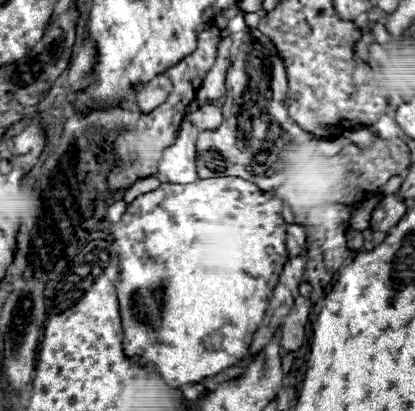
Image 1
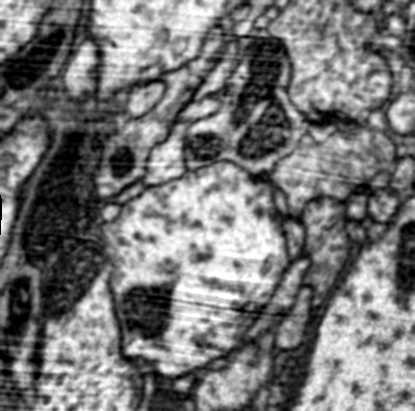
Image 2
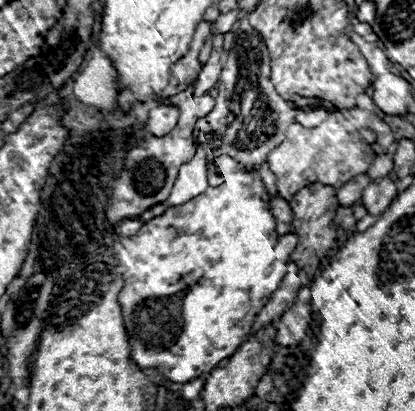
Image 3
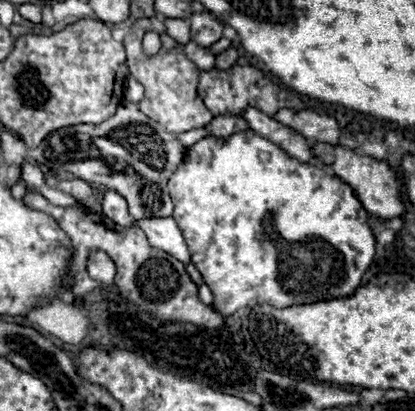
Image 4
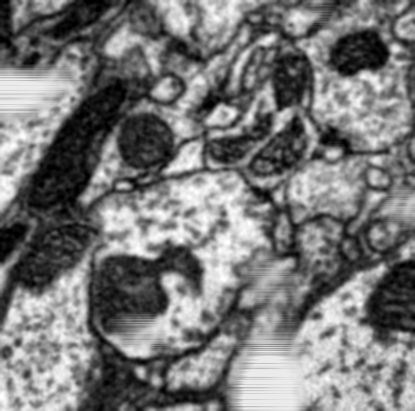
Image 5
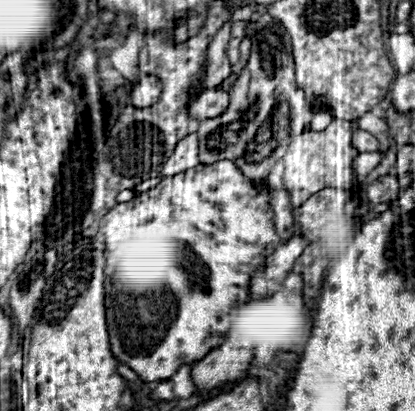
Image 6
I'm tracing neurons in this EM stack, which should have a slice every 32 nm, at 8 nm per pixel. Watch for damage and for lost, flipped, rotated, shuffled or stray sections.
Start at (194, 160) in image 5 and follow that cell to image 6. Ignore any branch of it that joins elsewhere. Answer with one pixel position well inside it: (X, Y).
(184, 157)

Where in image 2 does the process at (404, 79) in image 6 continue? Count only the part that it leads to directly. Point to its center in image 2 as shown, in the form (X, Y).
(408, 113)

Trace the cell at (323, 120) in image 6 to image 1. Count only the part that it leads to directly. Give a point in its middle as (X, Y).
(329, 148)

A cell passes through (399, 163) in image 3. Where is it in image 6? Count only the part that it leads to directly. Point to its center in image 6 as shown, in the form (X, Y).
(408, 160)

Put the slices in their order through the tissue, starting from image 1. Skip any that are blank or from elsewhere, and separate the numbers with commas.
1, 2, 3, 4, 5, 6

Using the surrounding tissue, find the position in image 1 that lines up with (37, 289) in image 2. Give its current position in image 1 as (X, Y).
(42, 295)

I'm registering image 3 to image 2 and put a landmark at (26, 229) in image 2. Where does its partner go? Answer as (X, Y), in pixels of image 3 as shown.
(39, 241)

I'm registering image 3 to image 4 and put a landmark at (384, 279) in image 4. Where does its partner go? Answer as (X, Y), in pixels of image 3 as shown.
(148, 391)

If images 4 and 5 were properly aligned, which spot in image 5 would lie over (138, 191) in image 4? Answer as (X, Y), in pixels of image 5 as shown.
(235, 140)

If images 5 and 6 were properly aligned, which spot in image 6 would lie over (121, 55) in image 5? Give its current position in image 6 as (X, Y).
(90, 75)

